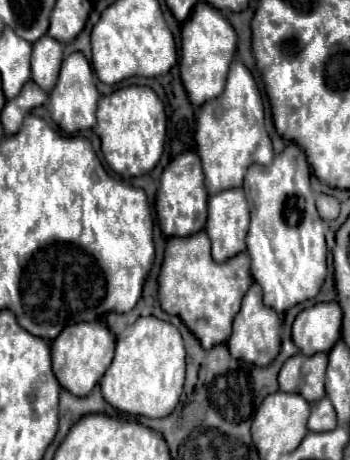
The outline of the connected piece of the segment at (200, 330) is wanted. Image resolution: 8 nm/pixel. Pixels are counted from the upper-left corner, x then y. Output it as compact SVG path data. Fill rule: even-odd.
M205 231L189 237L171 237L167 241L165 259L159 273L159 303L165 313L181 317L189 331L201 341L203 349L225 343L231 335L231 323L241 307L241 299L251 287L249 255L239 253L223 263L217 263L209 251Z

